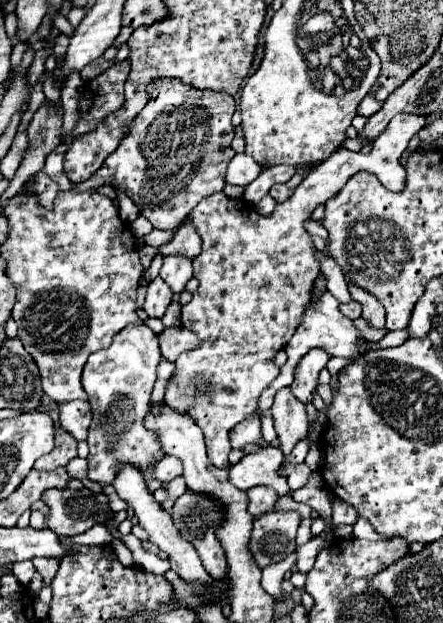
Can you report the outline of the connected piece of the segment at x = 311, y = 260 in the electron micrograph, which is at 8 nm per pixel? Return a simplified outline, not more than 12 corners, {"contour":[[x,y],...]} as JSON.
{"contour":[[426,118],[332,152],[260,216],[224,192],[190,222],[200,280],[164,402],[228,466],[320,272],[304,222],[360,170],[406,188]]}

